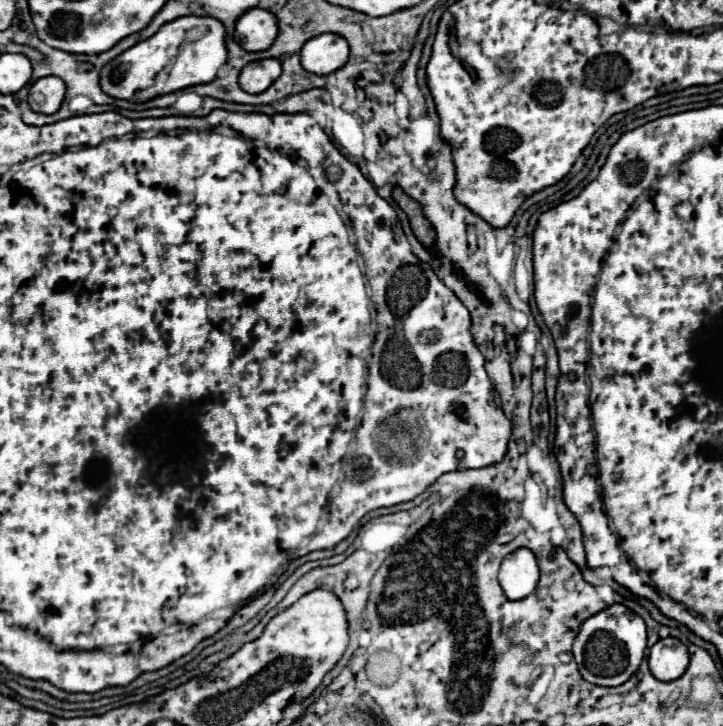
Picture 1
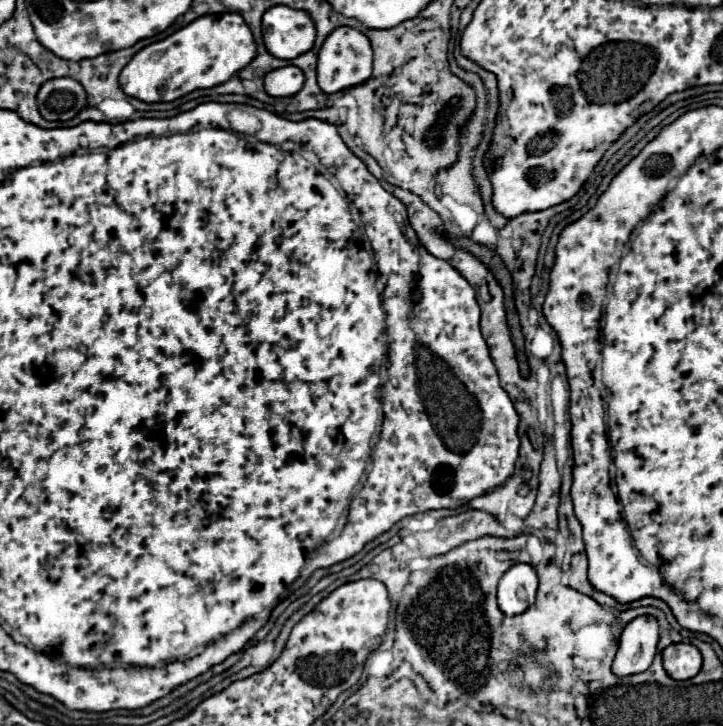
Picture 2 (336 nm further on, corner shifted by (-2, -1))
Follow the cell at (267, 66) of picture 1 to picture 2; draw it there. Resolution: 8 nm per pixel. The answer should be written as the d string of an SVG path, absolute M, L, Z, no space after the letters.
M285 66L265 76L265 90L269 96L275 96L275 98L293 96L303 88L303 82L305 82L305 76L301 68Z

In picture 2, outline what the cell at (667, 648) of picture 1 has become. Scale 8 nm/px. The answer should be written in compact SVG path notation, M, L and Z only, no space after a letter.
M669 644L663 652L663 666L673 680L689 680L701 670L701 652L693 644Z

